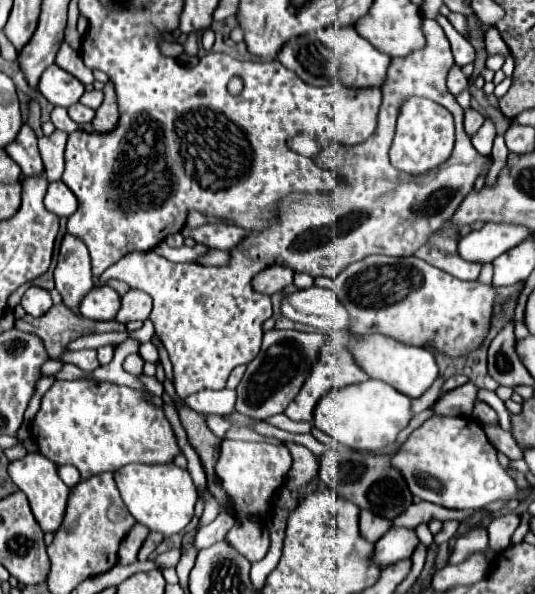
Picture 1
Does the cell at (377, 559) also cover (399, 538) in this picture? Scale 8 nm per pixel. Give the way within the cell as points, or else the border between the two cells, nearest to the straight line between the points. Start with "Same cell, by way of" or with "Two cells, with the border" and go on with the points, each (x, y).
Same cell, by way of (388, 550)

